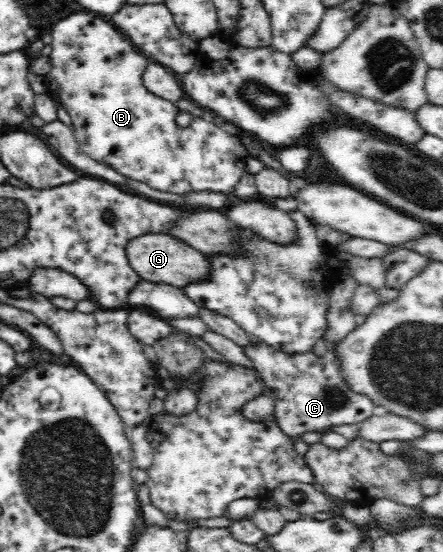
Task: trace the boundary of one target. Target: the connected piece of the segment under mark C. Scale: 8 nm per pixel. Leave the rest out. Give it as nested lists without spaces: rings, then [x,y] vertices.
[[[262,340],[246,345],[243,351],[264,382],[275,387],[275,418],[279,428],[290,438],[300,437],[307,432],[322,433],[322,430],[337,425],[359,425],[380,411],[368,396],[352,391],[332,354],[320,357],[312,349],[288,354]]]

